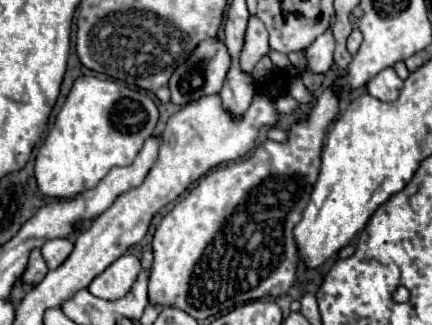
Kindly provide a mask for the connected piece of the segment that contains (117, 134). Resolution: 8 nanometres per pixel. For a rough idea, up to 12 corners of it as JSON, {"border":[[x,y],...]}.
{"border":[[80,76],[38,150],[46,196],[94,188],[154,132],[146,92]]}

